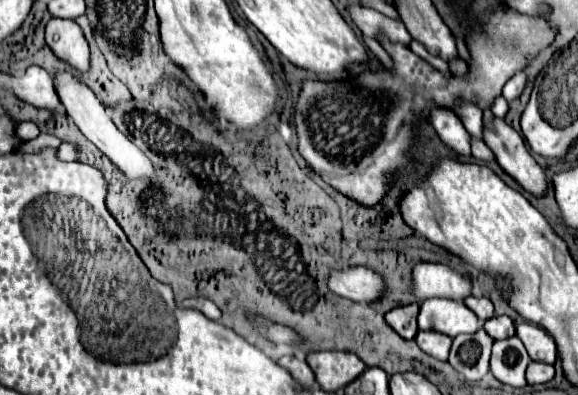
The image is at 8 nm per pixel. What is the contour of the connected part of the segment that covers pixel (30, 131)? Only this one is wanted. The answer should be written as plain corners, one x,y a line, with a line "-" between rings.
18,123
18,127
16,127
16,135
18,135
22,141
30,141
30,139
34,139
38,133
40,133
40,131
38,131
36,123

